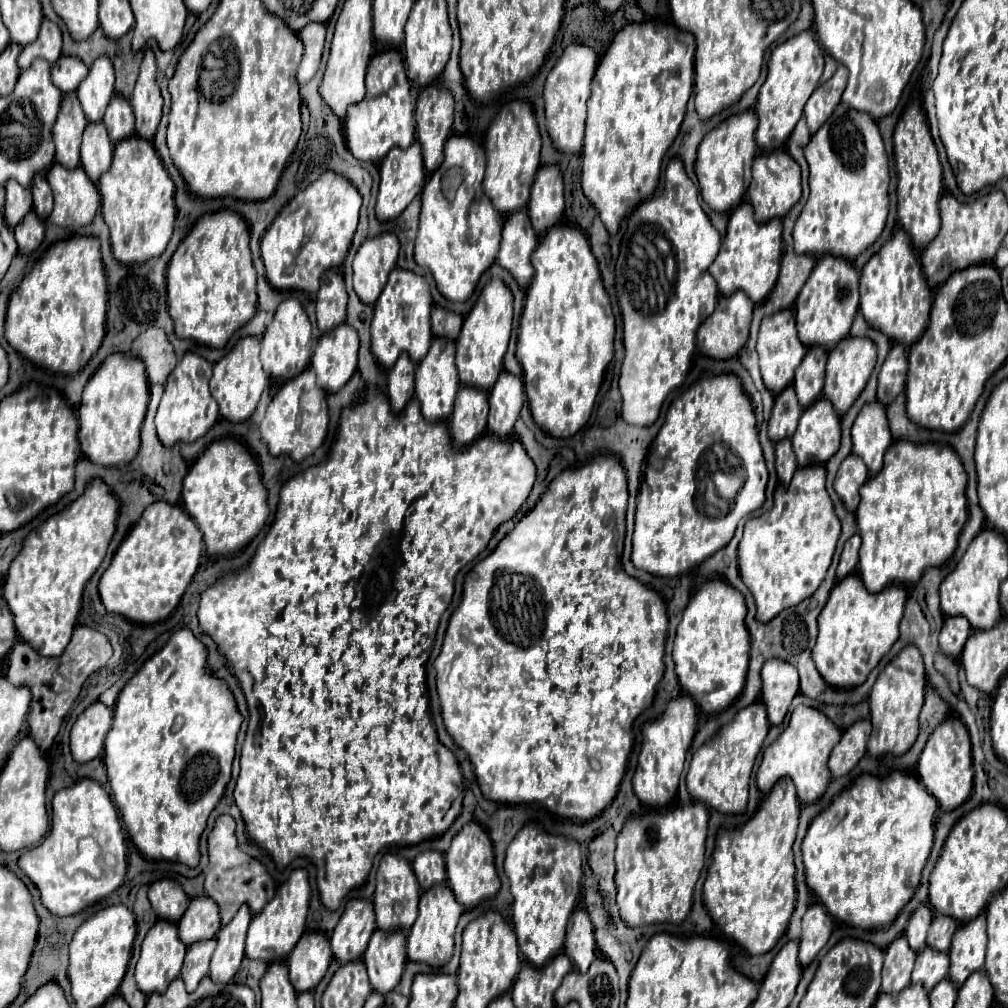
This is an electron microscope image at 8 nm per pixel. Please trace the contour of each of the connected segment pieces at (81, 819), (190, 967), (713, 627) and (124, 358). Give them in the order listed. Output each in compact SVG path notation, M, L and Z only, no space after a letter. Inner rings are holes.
M90 778L76 782L72 788L64 788L56 792L52 800L50 834L42 840L40 846L24 852L18 864L40 890L42 904L56 916L78 914L86 906L112 894L124 882L124 876L126 876L126 846L124 846L124 832L120 826L120 818L108 792L96 780L90 780ZM90 834L96 836L98 844L102 846L102 854L106 860L104 874L102 878L92 878L88 874L70 876L66 872L66 864L76 856L78 840Z
M214 938L188 946L184 968L180 972L180 978L184 980L188 992L196 990L196 986L200 984L200 980L208 976L210 958L212 958L214 950L216 950L216 940Z
M710 580L692 596L678 624L672 652L676 662L674 672L682 690L692 694L706 714L720 714L726 710L744 688L750 650L750 634L744 618L746 606L742 594L724 580Z
M132 354L108 356L100 370L88 380L78 410L80 448L84 456L100 466L128 464L140 450L140 426L148 406L148 382L142 360Z

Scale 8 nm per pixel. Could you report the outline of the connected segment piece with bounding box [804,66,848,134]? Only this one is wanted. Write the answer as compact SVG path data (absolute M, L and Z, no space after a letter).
M838 66L836 74L828 82L818 86L814 90L814 94L810 96L810 100L806 102L804 114L808 118L808 128L812 130L812 134L832 116L832 112L840 104L840 96L844 92L846 78L848 78L848 70L844 70L844 66Z

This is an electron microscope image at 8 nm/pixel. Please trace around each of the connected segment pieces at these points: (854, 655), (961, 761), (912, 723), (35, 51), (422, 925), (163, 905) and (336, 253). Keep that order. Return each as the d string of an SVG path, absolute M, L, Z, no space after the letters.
M850 574L832 588L818 618L820 632L812 650L814 664L828 686L856 688L868 678L870 670L898 640L898 624L904 614L906 596L908 594L902 586L888 586L880 594L872 594L856 574Z
M954 716L946 718L930 734L918 760L918 776L926 786L926 790L938 800L942 812L954 810L956 806L960 806L960 802L966 802L966 798L972 792L972 778L974 778L972 746L970 746L970 734L958 718Z
M906 646L886 668L878 674L878 680L870 694L870 714L872 714L872 734L868 740L868 754L882 760L886 754L900 756L908 752L918 736L918 714L924 704L926 680L924 662L916 646Z
M42 20L36 42L22 48L18 66L20 70L26 70L36 58L46 58L50 64L54 64L60 56L62 56L62 32L58 24L54 24L52 20Z
M434 886L426 890L420 898L420 912L410 930L410 938L406 944L406 954L410 962L422 962L428 966L444 966L454 954L454 932L464 908L452 898L452 890L448 886Z
M174 880L154 882L150 886L148 898L158 918L168 920L168 922L178 922L190 902L190 898L184 894L184 890Z
M332 170L296 194L276 216L260 244L270 286L274 290L316 292L322 272L342 266L358 226L360 204L362 196L356 186Z

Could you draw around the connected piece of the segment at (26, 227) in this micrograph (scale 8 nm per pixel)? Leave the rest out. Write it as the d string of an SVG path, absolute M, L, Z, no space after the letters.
M28 212L24 220L14 228L14 236L18 242L18 252L30 256L44 240L44 224L36 214Z

